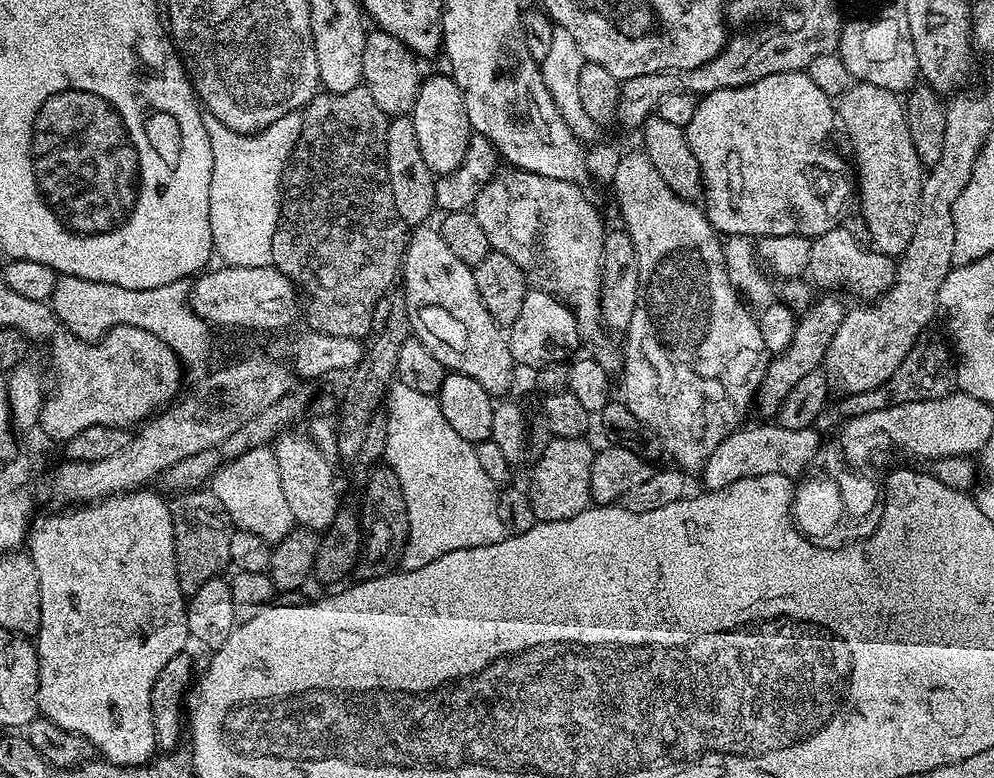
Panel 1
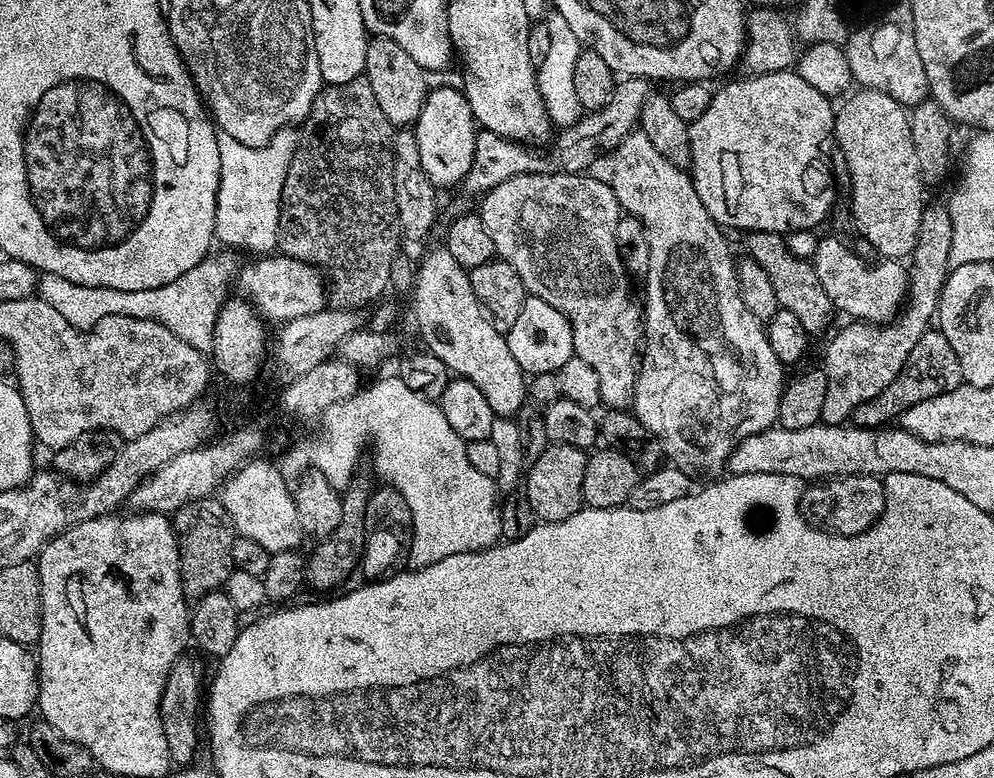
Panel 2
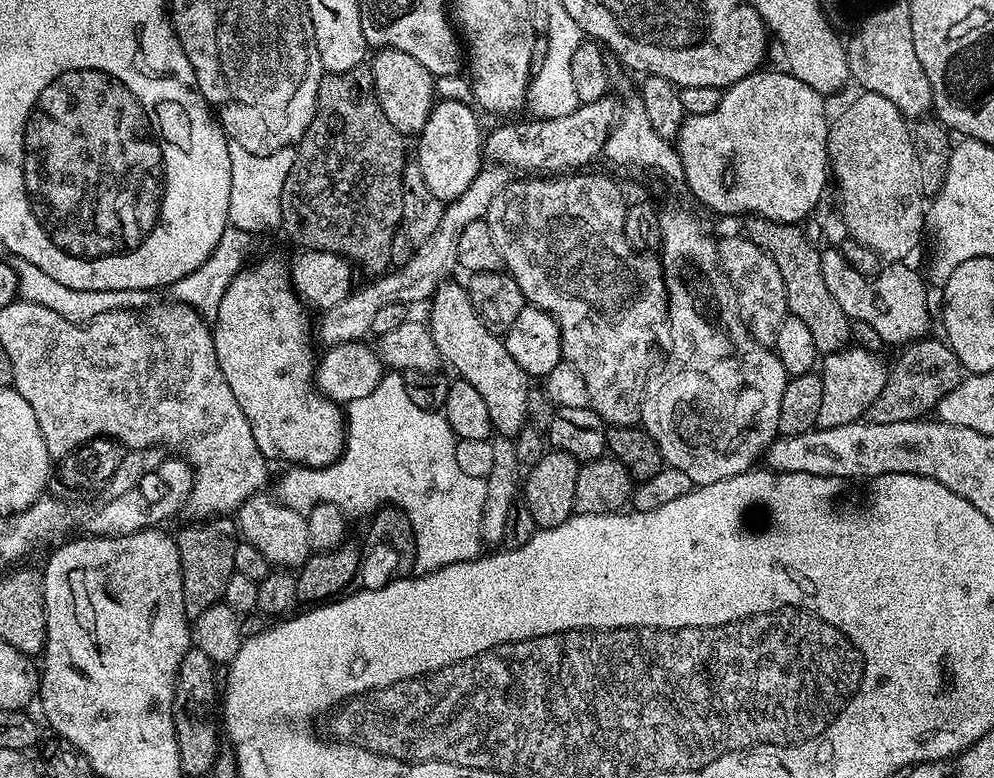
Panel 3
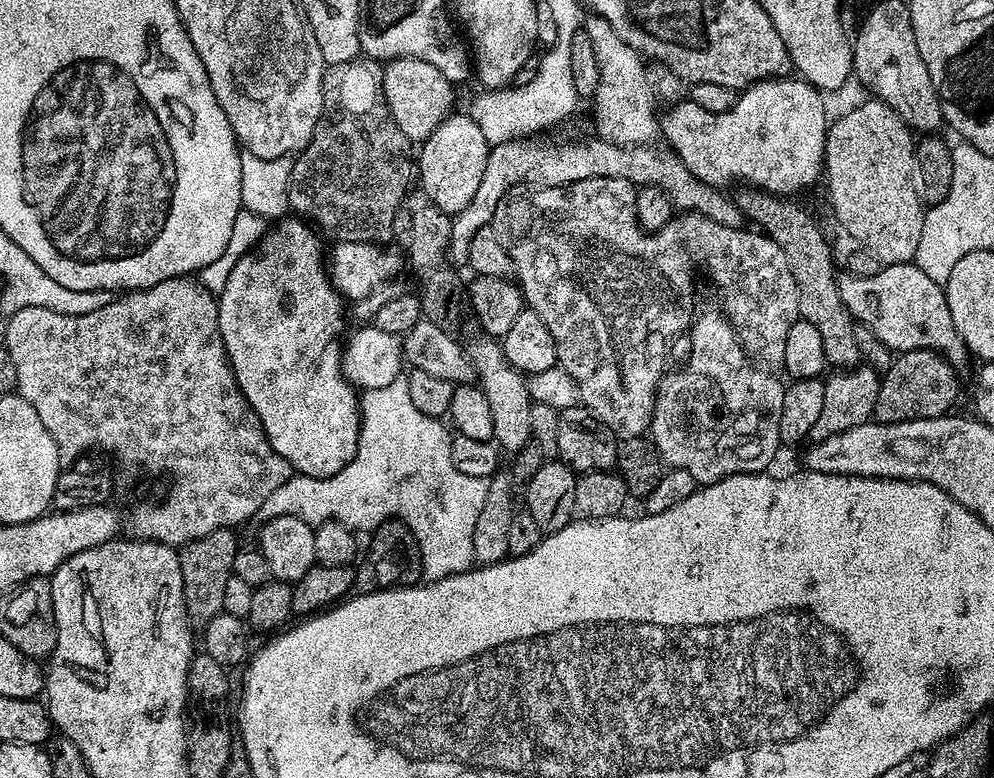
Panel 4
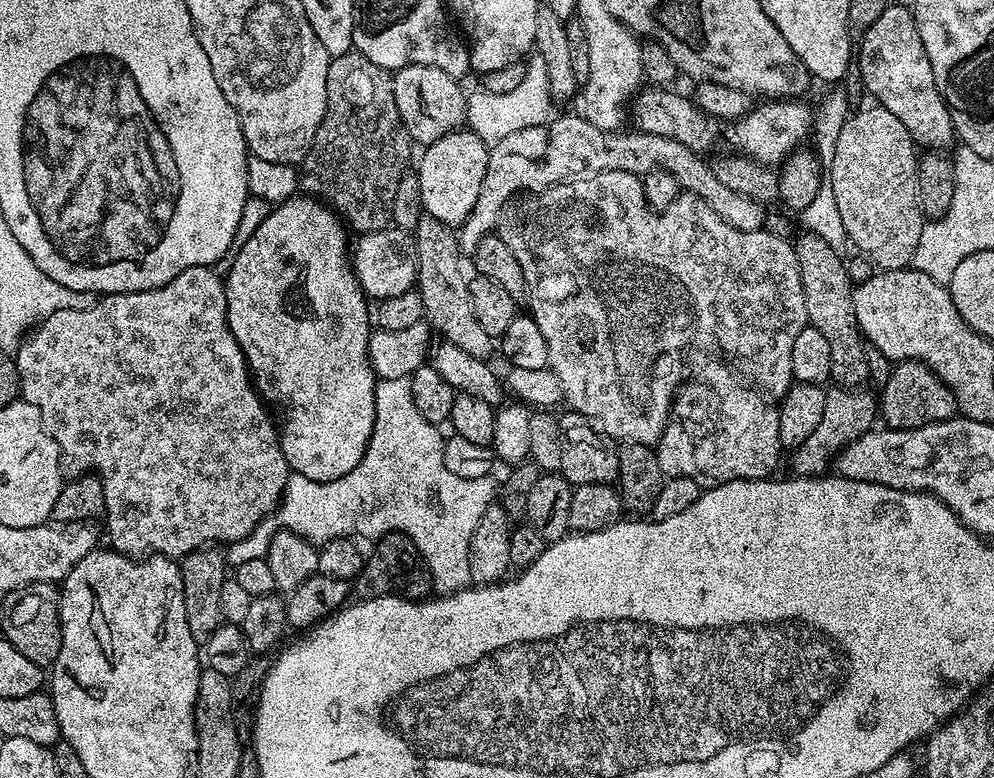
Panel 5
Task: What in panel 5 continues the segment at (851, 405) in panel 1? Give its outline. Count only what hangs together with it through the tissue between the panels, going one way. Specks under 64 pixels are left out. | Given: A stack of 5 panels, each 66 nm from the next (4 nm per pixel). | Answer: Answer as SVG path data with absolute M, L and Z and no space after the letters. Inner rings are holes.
M901 360L879 389L878 412L887 427L917 428L953 419L958 409L950 386L946 386L946 382L942 382L934 370L917 360Z

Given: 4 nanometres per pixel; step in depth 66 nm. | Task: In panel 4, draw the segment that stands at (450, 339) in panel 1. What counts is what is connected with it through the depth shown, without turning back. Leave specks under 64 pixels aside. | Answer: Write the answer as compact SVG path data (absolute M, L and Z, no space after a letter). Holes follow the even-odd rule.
M476 334L469 344L467 342L466 351L476 372L478 386L486 394L486 402L490 402L490 415L494 421L492 440L505 453L508 451L508 454L515 454L532 439L530 406L533 403L528 393L527 381L517 368L510 366L510 362L504 356L503 347L491 336Z

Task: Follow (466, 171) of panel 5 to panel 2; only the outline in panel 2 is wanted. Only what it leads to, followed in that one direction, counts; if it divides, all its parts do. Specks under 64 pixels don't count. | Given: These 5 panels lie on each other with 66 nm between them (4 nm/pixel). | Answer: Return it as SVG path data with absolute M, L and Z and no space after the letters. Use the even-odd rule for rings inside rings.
M459 87L436 88L429 91L418 114L414 131L418 138L418 154L422 157L422 170L437 189L463 185L464 178L474 160L474 146L478 125L470 110L470 102Z

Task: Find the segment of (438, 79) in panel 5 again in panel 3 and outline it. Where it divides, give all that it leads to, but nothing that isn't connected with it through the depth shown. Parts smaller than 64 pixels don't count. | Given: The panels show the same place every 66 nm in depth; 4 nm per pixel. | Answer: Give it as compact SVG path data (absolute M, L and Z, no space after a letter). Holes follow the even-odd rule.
M381 48L371 57L370 71L372 85L376 88L376 97L382 106L382 114L390 118L390 126L401 132L406 138L415 137L426 126L426 118L430 118L432 106L437 99L437 81L422 66L422 62L414 62L410 54L402 54L402 50Z

